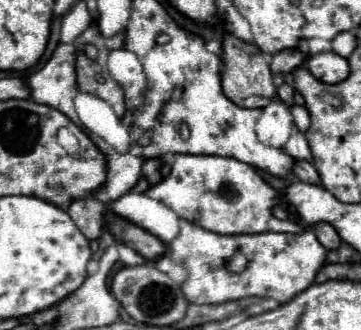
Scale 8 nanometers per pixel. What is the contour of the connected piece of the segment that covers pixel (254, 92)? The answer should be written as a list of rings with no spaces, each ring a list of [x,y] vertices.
[[[222,32],[222,60],[222,90],[234,104],[242,108],[264,108],[270,96],[276,94],[276,84],[268,68],[268,58],[260,52],[256,44],[240,42],[240,38],[232,38],[232,34]]]

